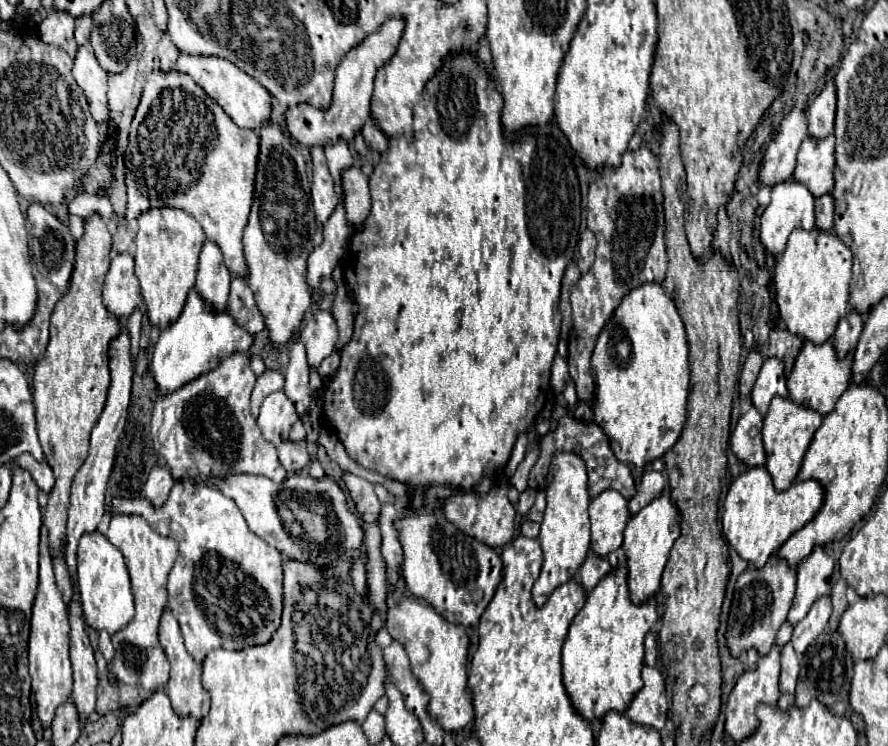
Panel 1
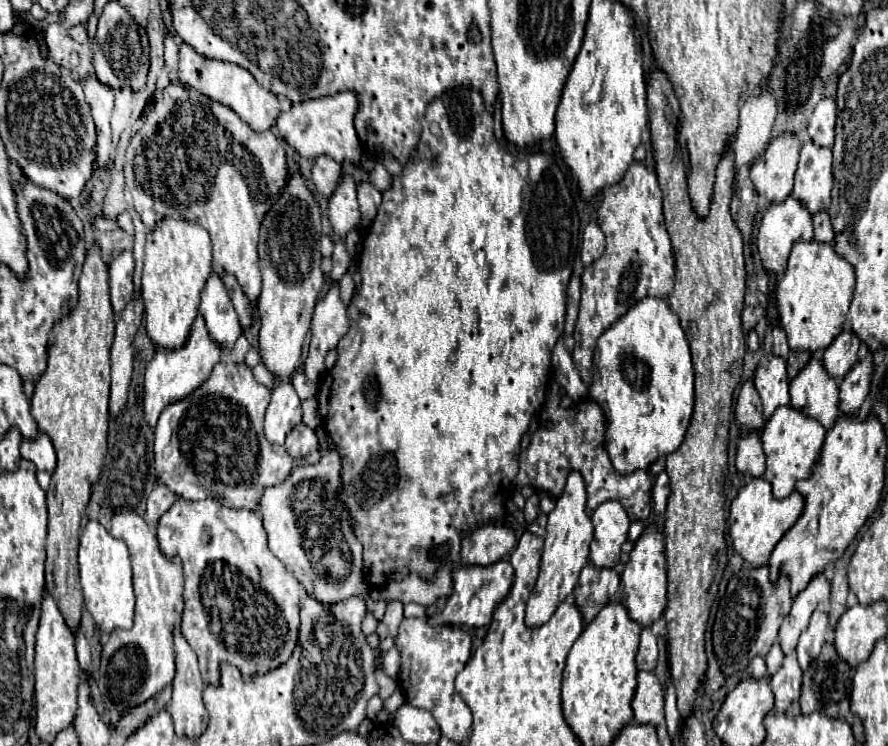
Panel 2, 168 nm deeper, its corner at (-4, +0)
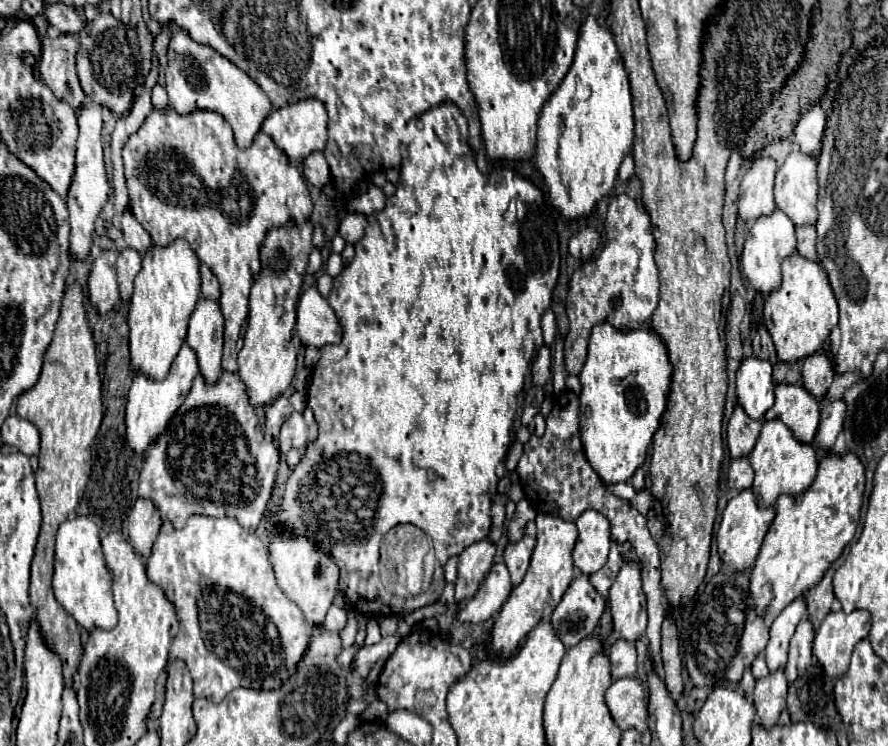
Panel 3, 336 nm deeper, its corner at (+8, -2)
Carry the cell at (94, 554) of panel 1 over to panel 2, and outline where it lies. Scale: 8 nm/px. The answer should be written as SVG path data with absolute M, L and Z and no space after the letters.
M89 521L79 541L79 579L83 589L85 609L101 631L133 627L135 593L131 581L131 561L127 545L121 539L111 537L99 521Z

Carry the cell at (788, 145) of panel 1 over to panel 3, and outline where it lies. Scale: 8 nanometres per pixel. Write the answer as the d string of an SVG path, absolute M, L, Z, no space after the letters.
M755 159L749 173L743 177L737 201L739 217L755 221L757 217L769 215L775 209L773 201L773 179L777 173L777 163L773 159Z

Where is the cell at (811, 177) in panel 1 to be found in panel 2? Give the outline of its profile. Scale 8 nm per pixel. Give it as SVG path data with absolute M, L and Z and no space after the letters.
M807 141L801 149L799 167L795 173L793 197L801 199L811 213L827 209L831 205L833 153L829 147L819 147Z

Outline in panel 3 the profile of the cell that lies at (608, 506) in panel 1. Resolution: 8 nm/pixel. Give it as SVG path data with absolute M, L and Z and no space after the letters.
M587 509L575 523L579 537L573 549L573 563L585 575L591 575L607 563L607 553L611 547L609 521L605 515Z

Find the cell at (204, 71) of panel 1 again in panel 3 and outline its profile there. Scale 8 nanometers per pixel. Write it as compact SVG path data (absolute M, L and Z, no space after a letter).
M185 29L173 31L167 59L169 65L165 69L165 79L171 107L179 115L189 115L193 111L215 111L223 115L225 121L233 127L237 147L249 147L259 133L261 123L271 113L271 103L261 87L243 69L233 65L213 47L193 41Z

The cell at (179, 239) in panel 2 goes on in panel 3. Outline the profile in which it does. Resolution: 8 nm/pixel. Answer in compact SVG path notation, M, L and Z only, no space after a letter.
M175 239L167 247L151 245L143 257L143 269L135 279L135 291L129 305L129 357L135 373L145 373L153 381L163 381L169 365L179 353L185 337L189 317L199 301L201 277L199 259L185 239Z

